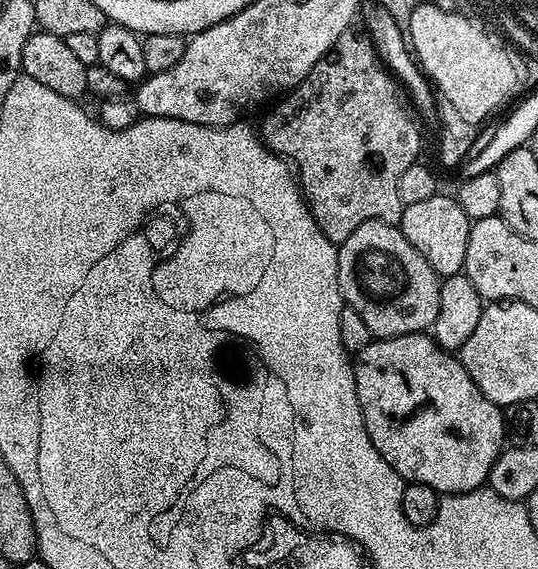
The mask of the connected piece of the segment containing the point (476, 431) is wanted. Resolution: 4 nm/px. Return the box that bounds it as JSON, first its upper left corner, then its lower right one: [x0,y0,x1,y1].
[354,332,506,496]

